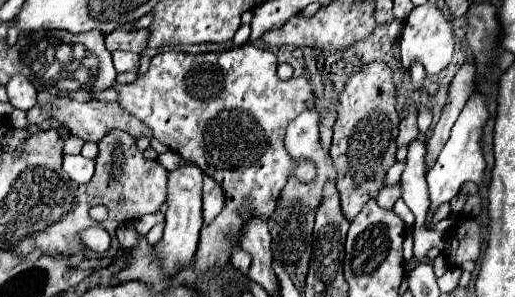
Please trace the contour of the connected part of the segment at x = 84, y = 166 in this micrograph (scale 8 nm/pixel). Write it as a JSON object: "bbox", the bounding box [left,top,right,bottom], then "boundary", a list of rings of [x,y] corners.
{"bbox":[64,155,94,183],"boundary":[[[64,155],[64,171],[76,183],[88,183],[94,175],[94,161],[82,155]]]}

